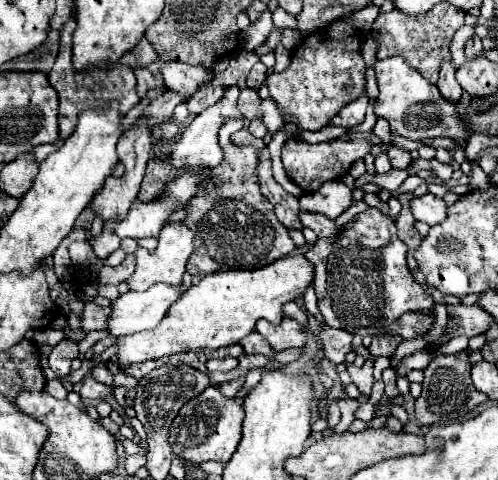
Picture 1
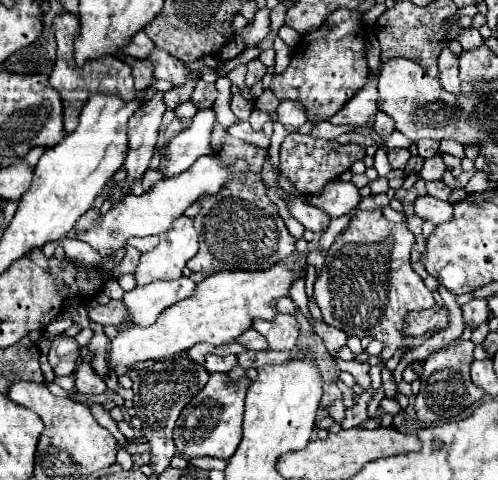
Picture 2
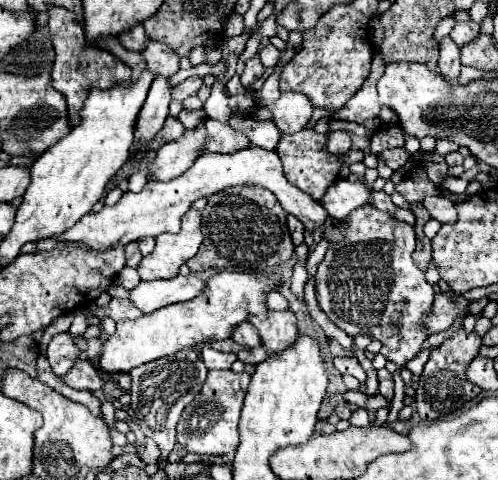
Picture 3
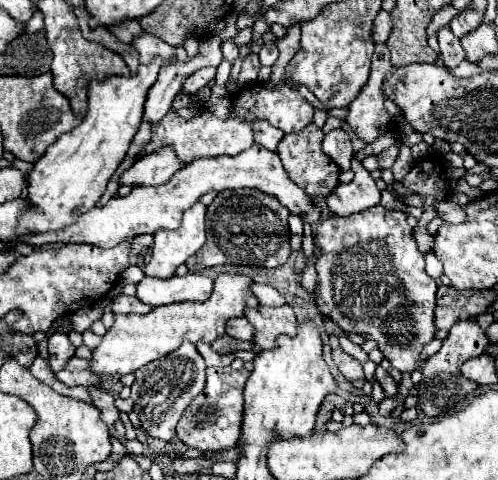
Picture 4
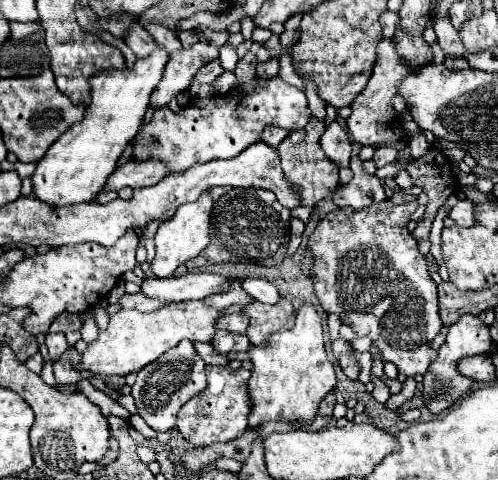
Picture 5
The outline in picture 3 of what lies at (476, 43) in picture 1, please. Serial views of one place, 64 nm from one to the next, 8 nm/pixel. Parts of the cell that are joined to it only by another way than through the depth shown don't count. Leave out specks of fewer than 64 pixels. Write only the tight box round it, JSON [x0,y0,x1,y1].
[450,20,480,48]

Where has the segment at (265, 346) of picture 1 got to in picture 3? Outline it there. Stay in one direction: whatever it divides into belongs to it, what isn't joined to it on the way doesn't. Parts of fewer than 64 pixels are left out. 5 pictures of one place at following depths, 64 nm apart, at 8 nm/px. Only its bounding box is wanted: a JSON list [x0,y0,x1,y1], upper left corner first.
[232,322,262,348]

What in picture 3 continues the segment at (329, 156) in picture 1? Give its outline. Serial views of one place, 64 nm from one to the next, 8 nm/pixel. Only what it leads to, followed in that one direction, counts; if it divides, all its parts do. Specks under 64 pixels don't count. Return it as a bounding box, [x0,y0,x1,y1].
[276,130,364,200]

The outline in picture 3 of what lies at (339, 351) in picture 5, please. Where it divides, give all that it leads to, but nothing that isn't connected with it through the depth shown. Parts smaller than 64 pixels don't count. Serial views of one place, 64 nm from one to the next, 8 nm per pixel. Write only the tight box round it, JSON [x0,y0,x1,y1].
[334,358,366,384]

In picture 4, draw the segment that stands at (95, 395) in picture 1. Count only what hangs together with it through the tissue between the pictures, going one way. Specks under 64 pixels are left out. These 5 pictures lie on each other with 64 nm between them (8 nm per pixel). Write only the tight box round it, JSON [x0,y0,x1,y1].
[56,358,100,386]

